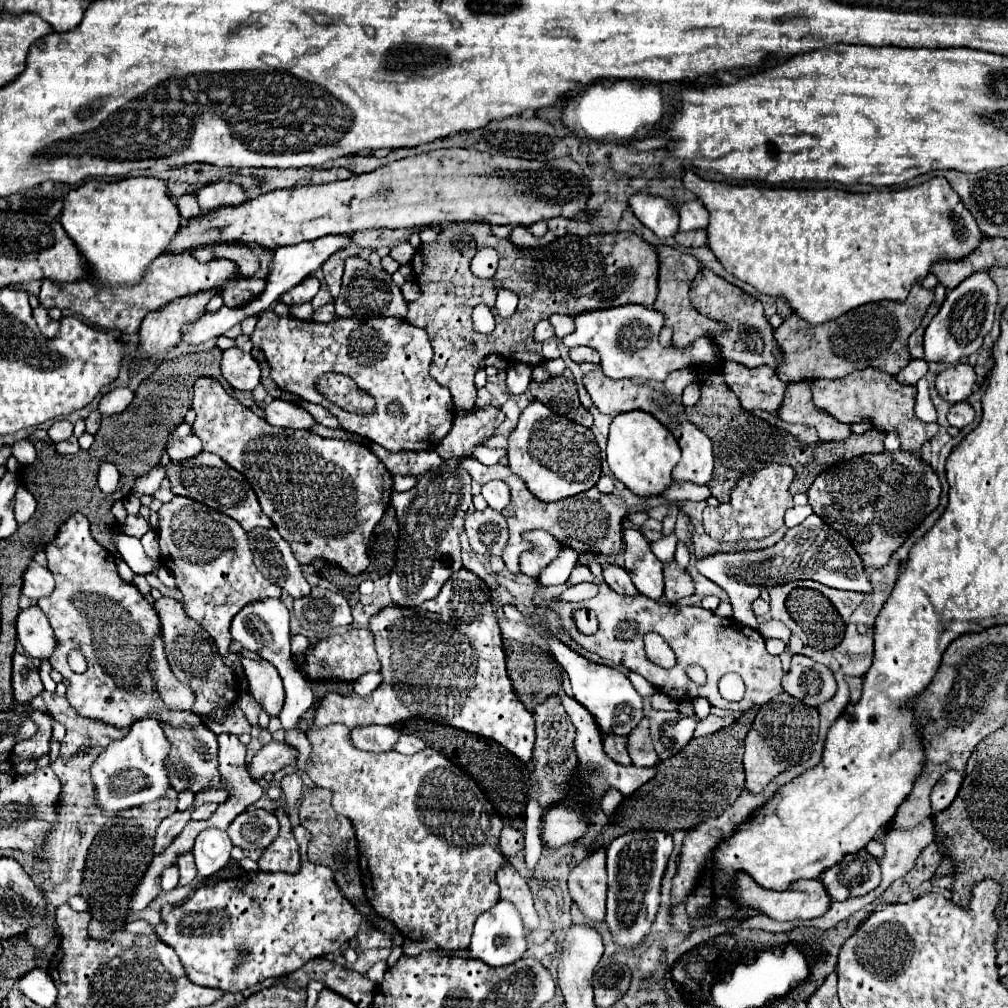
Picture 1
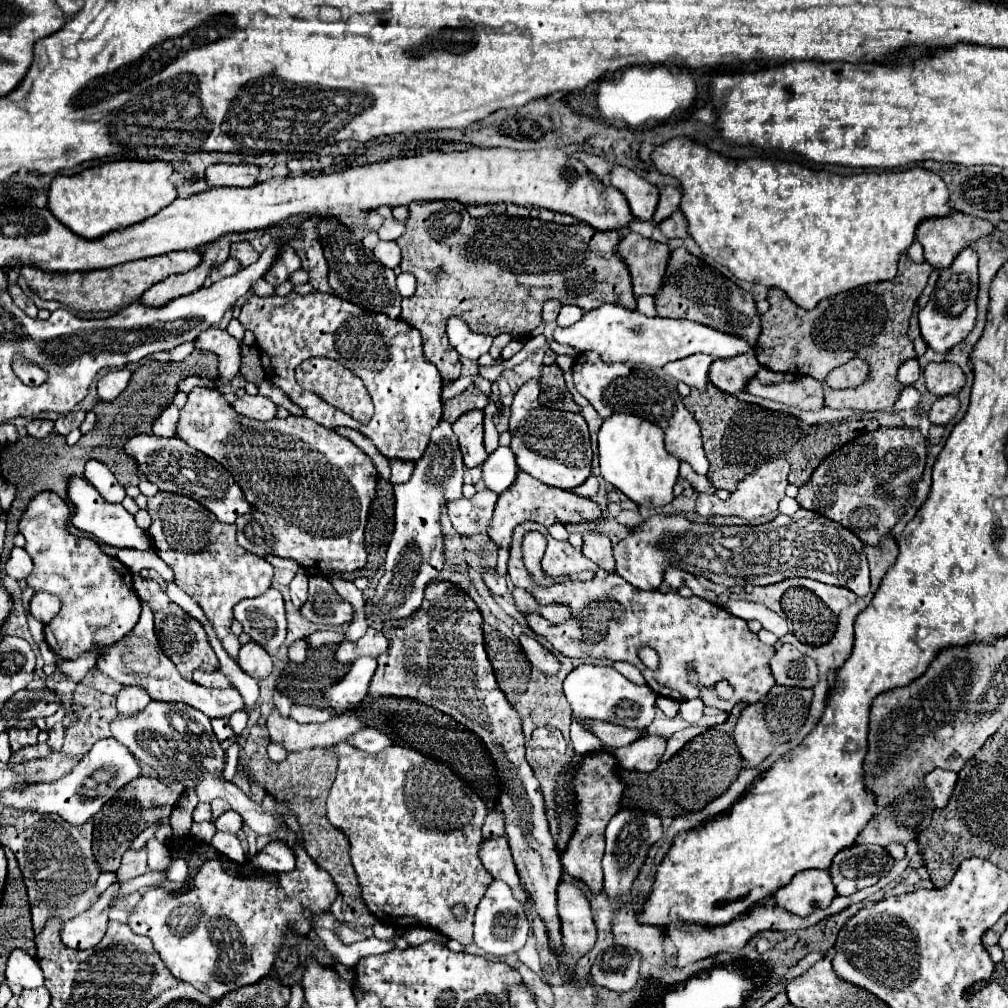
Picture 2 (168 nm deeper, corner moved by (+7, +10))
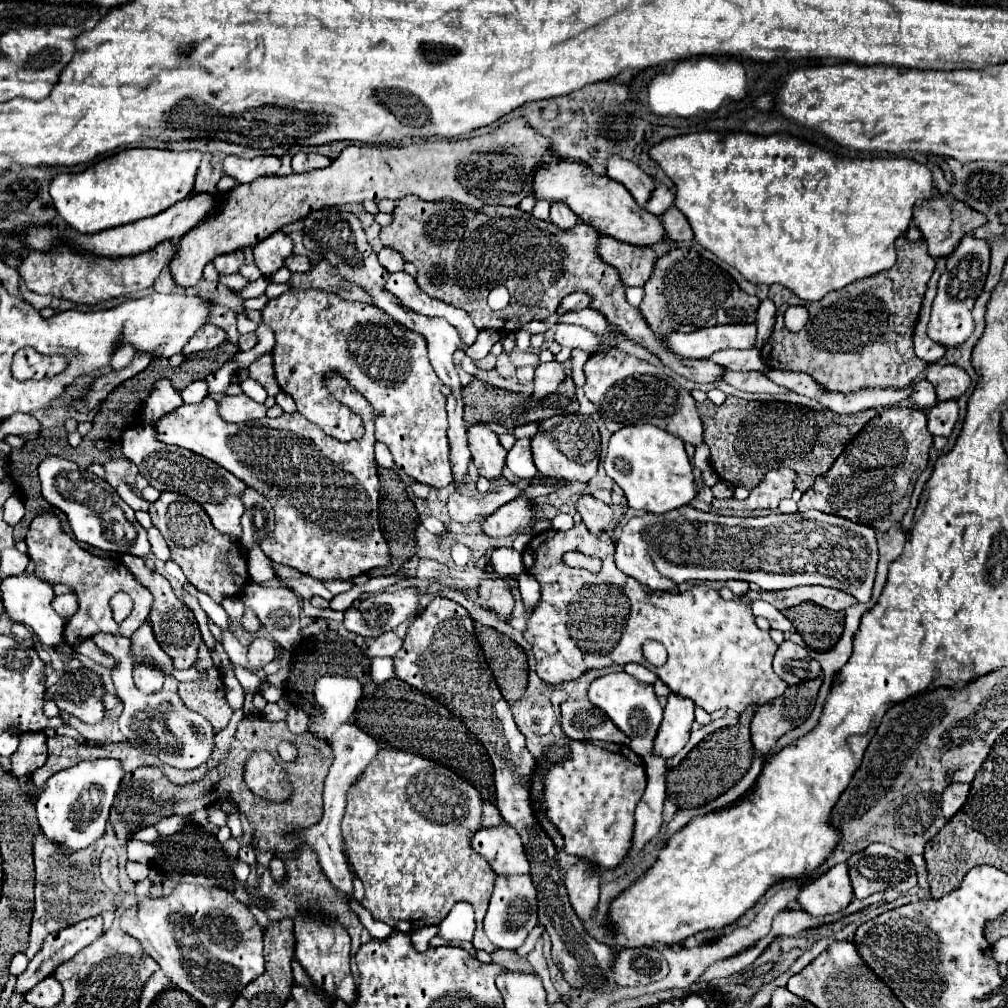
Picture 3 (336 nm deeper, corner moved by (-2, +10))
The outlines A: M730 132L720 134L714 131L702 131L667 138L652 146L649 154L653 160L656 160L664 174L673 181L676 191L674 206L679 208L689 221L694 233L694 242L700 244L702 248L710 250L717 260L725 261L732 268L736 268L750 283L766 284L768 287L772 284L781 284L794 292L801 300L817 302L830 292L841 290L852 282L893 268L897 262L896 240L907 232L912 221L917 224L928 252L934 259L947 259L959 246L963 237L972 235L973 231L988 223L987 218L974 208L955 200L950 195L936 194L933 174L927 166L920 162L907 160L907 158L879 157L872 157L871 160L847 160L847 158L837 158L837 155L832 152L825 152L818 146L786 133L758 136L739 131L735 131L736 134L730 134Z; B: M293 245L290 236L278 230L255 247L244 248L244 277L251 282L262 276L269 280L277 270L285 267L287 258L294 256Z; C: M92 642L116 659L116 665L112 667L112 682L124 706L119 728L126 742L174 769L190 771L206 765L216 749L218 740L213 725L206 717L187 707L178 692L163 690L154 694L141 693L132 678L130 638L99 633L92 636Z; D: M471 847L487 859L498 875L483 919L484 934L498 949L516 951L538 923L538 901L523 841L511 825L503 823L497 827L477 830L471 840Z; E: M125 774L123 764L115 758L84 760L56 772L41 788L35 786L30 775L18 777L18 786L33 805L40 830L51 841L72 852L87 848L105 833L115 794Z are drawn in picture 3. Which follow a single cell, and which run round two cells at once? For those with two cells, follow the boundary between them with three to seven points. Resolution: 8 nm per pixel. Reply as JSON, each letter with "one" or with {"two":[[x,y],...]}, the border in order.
{"A":{"two":[[935,193],[930,199],[920,200],[913,207],[912,217],[914,220]]},"B":{"two":[[253,247],[254,262],[263,275]]},"C":"one","D":{"two":[[529,873],[513,875],[498,876]]},"E":"one"}

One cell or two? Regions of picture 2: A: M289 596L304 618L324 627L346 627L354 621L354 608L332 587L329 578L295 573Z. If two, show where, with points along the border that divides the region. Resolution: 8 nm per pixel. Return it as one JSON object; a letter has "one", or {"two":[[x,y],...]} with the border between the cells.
{"A":{"two":[[309,577],[306,598],[300,610]]}}

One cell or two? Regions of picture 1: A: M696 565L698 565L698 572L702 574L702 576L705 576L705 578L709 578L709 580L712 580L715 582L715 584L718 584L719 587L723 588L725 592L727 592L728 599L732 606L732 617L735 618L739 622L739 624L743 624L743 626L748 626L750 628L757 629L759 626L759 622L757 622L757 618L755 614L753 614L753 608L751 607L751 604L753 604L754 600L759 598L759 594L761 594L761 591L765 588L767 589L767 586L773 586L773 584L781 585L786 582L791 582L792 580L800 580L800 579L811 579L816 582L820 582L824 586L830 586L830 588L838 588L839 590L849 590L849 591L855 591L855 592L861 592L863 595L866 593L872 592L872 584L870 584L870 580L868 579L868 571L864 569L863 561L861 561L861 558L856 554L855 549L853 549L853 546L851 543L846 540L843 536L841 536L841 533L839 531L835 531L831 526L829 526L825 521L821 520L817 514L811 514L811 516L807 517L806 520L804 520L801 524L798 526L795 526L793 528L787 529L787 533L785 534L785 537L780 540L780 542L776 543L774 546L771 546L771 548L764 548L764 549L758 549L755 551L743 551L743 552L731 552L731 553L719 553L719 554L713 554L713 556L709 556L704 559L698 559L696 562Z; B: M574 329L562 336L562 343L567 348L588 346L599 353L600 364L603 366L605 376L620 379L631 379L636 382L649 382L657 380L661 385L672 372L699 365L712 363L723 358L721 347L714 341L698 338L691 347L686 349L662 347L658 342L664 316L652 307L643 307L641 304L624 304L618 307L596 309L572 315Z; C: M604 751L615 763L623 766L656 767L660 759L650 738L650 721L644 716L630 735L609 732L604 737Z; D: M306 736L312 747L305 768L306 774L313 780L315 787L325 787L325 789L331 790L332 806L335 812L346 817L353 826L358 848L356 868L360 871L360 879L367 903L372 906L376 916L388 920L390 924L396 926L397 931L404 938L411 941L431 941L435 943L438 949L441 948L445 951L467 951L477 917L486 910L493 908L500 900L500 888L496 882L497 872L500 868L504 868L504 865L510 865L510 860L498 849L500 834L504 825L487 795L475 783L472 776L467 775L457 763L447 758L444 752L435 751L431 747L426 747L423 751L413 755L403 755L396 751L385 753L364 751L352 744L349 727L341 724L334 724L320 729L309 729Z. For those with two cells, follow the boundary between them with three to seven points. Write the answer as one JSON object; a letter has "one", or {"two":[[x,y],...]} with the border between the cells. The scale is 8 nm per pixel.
{"A":"one","B":"one","C":{"two":[[629,735],[627,751],[632,764]]},"D":"one"}

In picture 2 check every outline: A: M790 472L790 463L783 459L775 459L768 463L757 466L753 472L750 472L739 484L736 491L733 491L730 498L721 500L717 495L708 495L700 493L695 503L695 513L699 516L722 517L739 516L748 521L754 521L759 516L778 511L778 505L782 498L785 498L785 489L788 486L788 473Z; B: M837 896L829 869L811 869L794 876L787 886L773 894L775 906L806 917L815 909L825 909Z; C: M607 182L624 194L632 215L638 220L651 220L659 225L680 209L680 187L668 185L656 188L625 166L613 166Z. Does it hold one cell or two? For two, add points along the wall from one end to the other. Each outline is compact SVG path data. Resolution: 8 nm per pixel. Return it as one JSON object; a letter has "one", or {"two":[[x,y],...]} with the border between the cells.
{"A":"one","B":"one","C":{"two":[[659,189],[655,209],[651,215],[652,220]]}}

